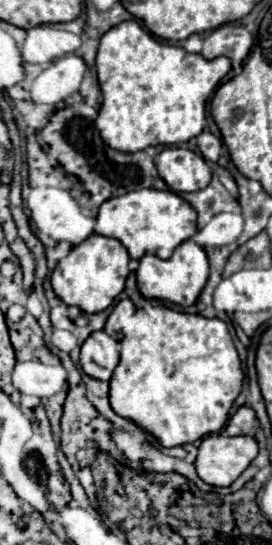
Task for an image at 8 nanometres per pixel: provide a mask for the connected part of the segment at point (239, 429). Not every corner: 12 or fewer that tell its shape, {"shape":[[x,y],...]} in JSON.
{"shape":[[244,405],[230,417],[228,435],[248,435],[256,423],[254,409]]}

